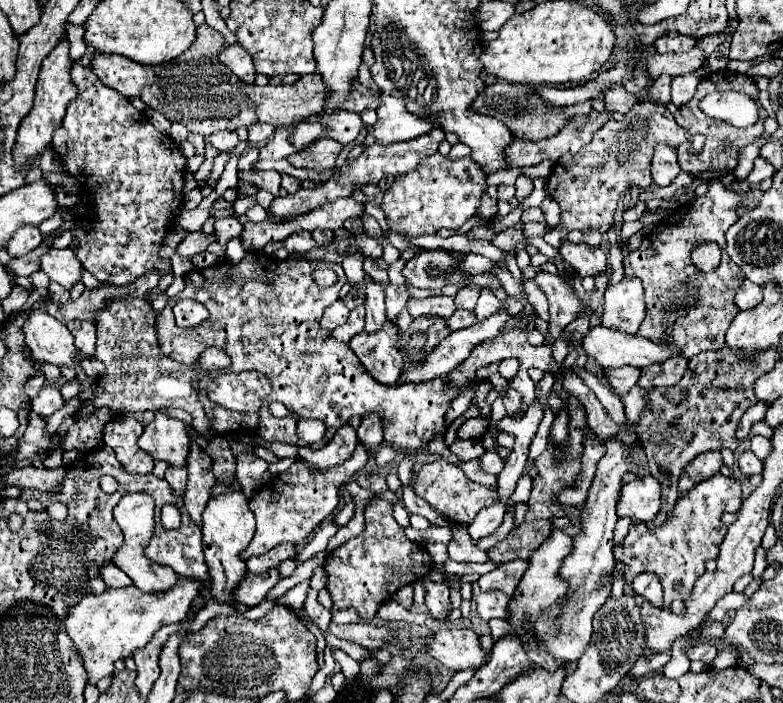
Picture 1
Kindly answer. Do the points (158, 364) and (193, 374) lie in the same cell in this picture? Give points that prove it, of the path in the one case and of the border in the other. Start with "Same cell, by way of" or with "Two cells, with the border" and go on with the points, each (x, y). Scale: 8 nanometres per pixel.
Same cell, by way of (176, 367)

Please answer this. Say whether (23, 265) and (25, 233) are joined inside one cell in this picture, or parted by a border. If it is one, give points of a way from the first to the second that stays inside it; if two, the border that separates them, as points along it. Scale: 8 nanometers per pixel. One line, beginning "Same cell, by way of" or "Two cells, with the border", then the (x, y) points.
Two cells, with the border (12, 257), (25, 256), (26, 254), (28, 254), (28, 252), (34, 251), (36, 248), (38, 248), (38, 246), (41, 246), (44, 242), (46, 242)

